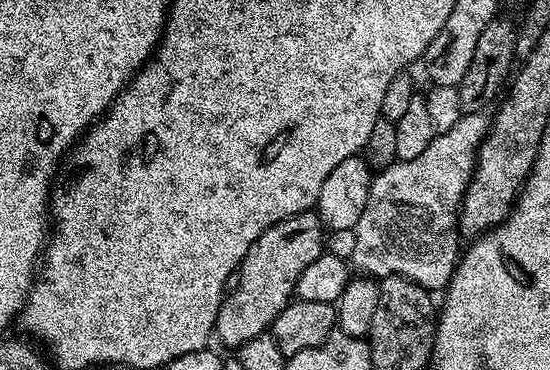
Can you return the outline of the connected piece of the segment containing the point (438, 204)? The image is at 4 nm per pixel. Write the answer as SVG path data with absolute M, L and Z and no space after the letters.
M487 113L464 114L458 124L454 124L454 128L437 134L426 152L414 156L414 160L398 160L392 166L383 167L371 179L369 199L366 200L362 216L354 229L355 247L350 266L357 275L379 280L397 274L417 282L429 292L440 292L447 287L458 261L458 211L463 203L464 193L468 190L468 183L472 181L476 156L488 134L489 125L490 118Z

